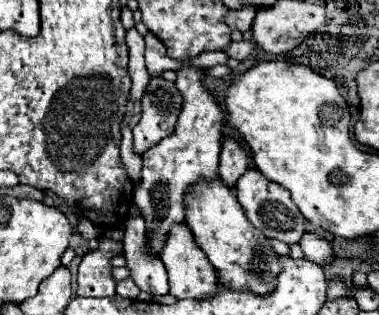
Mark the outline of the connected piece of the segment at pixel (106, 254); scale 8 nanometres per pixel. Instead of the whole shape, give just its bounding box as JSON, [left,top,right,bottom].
[78,239,122,297]

